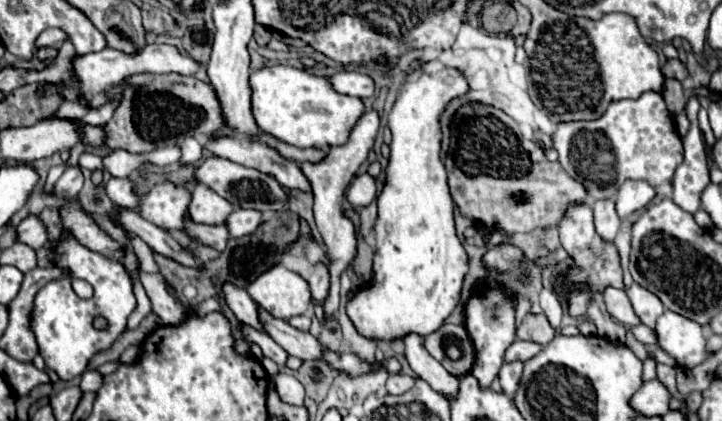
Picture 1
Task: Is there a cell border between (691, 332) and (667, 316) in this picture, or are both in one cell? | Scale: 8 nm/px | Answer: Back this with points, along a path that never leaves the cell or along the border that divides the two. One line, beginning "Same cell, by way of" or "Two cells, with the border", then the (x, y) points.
Same cell, by way of (679, 327)

